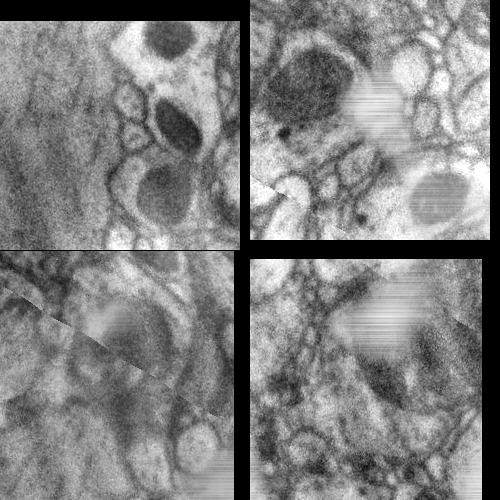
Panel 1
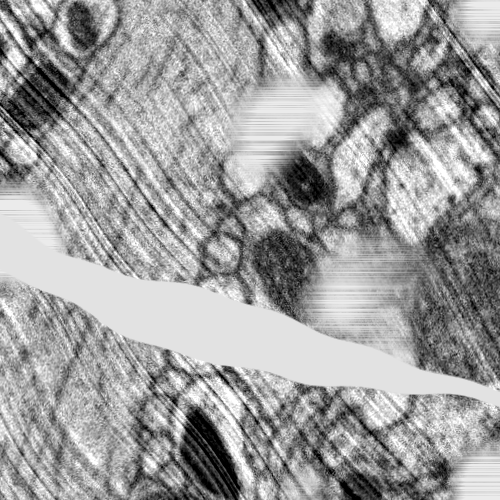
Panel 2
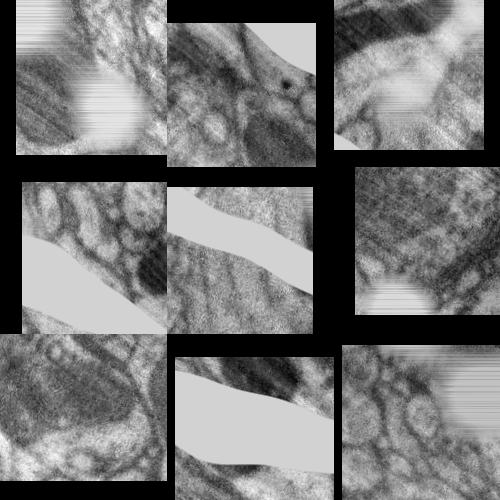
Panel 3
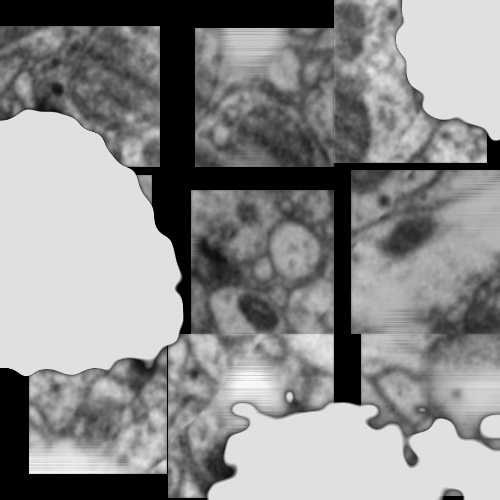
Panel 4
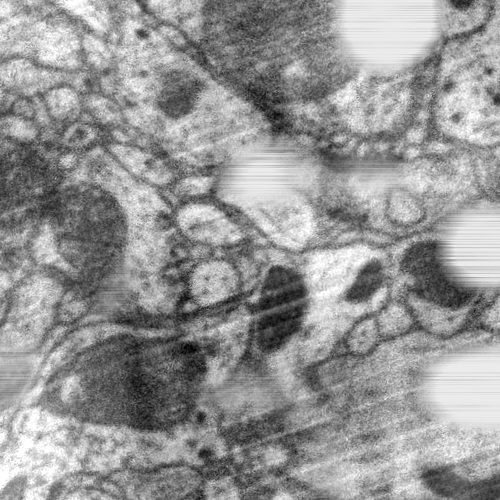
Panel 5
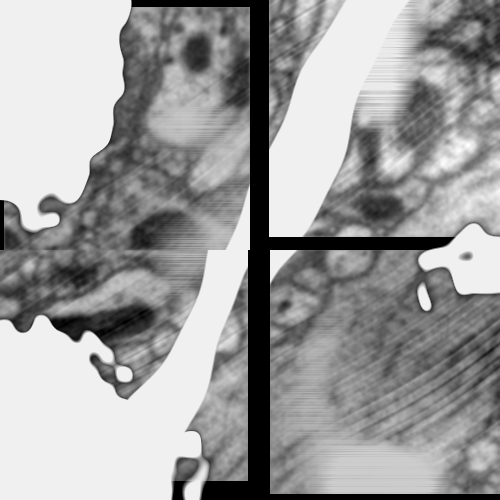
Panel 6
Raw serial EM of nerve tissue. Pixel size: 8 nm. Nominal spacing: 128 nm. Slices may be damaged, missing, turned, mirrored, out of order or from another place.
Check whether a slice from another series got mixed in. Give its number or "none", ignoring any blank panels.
none

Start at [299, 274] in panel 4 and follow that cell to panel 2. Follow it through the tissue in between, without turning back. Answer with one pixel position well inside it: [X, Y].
[243, 176]

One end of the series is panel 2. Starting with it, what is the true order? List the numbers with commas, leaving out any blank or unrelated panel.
2, 6, 1, 5, 3, 4

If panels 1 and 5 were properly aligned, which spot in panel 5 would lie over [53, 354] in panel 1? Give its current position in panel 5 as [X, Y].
[144, 438]

